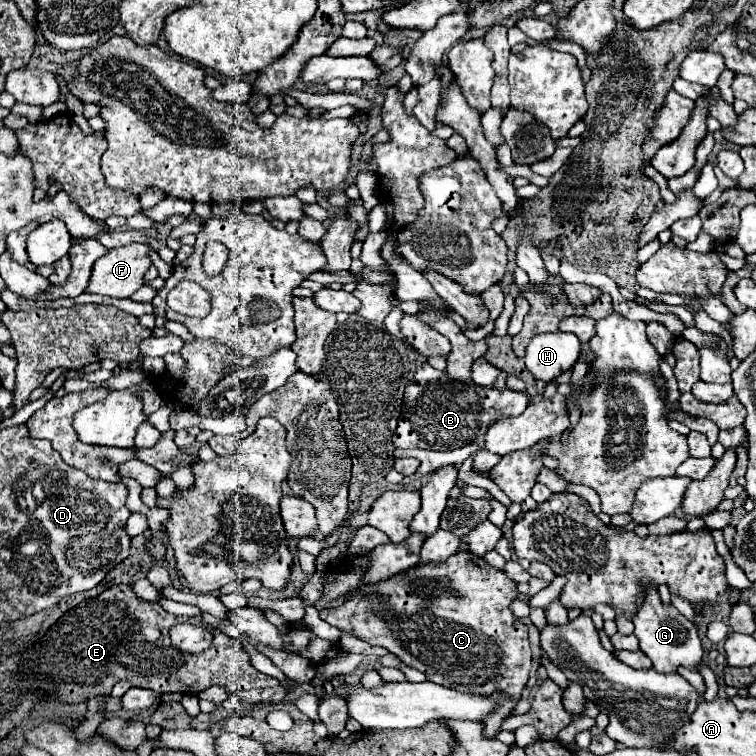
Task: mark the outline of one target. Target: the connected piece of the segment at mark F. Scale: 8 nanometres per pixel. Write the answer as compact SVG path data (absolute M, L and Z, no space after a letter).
M132 242L114 248L94 264L86 290L110 298L130 298L144 284L142 278L150 266L150 248L146 244Z

